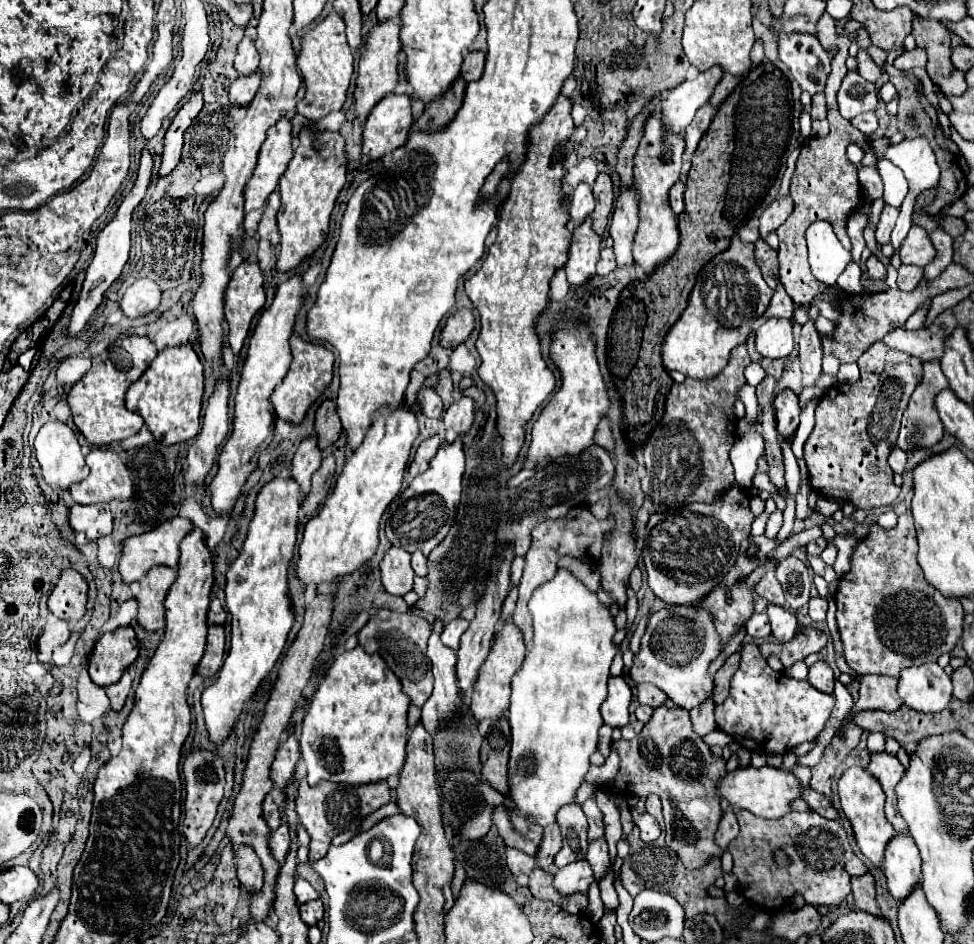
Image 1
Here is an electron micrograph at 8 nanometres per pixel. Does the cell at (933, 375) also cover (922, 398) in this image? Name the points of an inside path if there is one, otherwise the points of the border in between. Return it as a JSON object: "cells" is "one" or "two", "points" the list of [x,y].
{"cells":"one","points":[[925,387]]}

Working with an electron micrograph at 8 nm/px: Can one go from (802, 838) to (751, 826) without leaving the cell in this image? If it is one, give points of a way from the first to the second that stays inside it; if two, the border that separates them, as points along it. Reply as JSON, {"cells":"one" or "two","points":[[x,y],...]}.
{"cells":"one","points":[[793,839]]}

